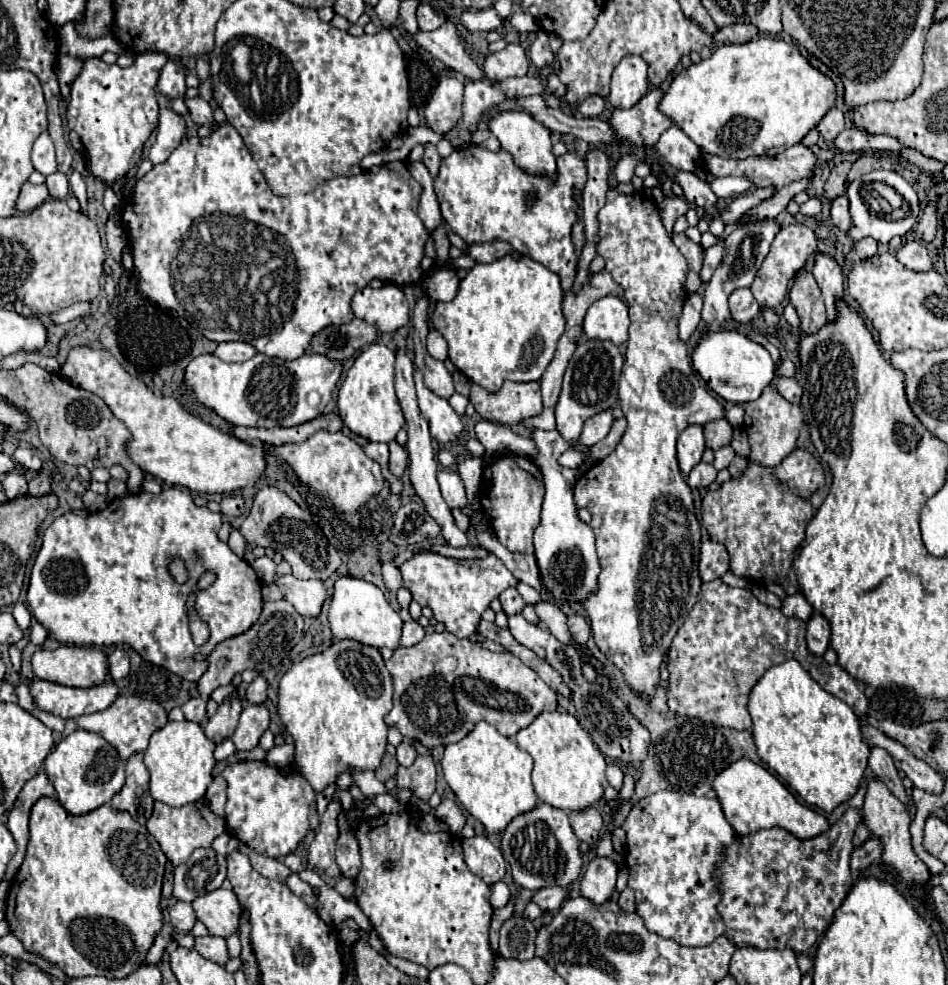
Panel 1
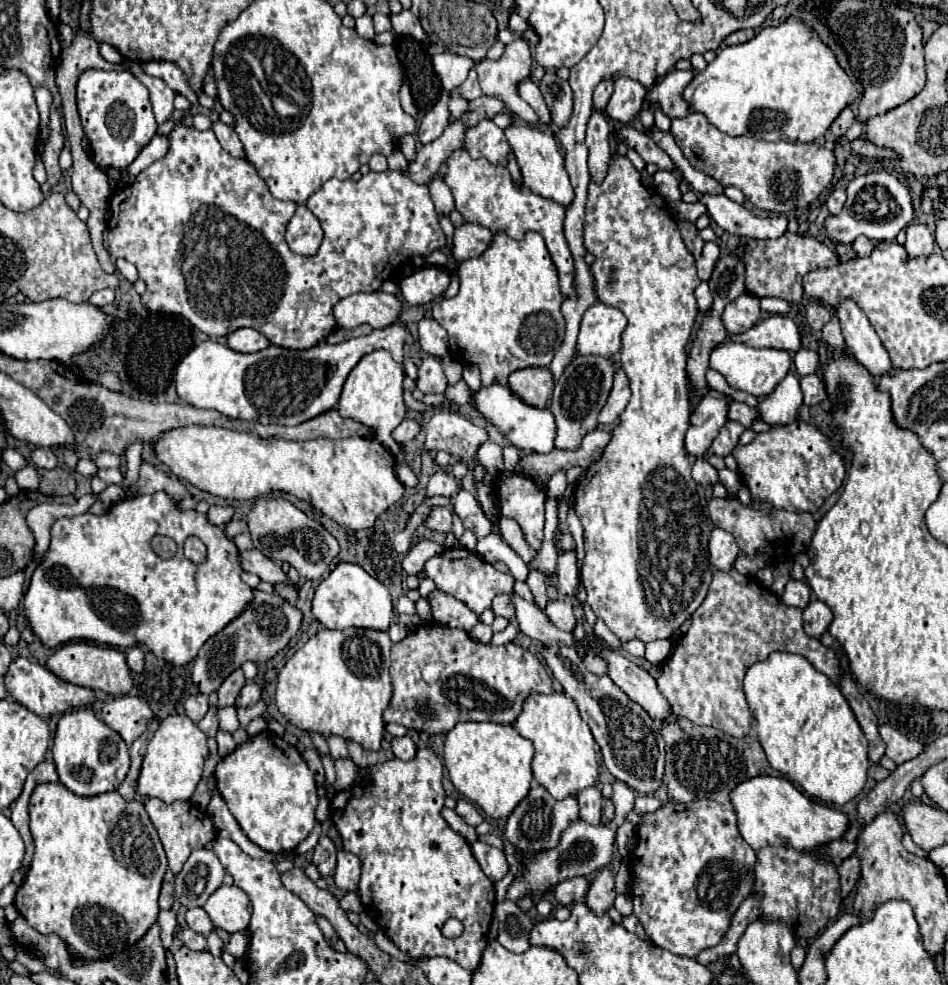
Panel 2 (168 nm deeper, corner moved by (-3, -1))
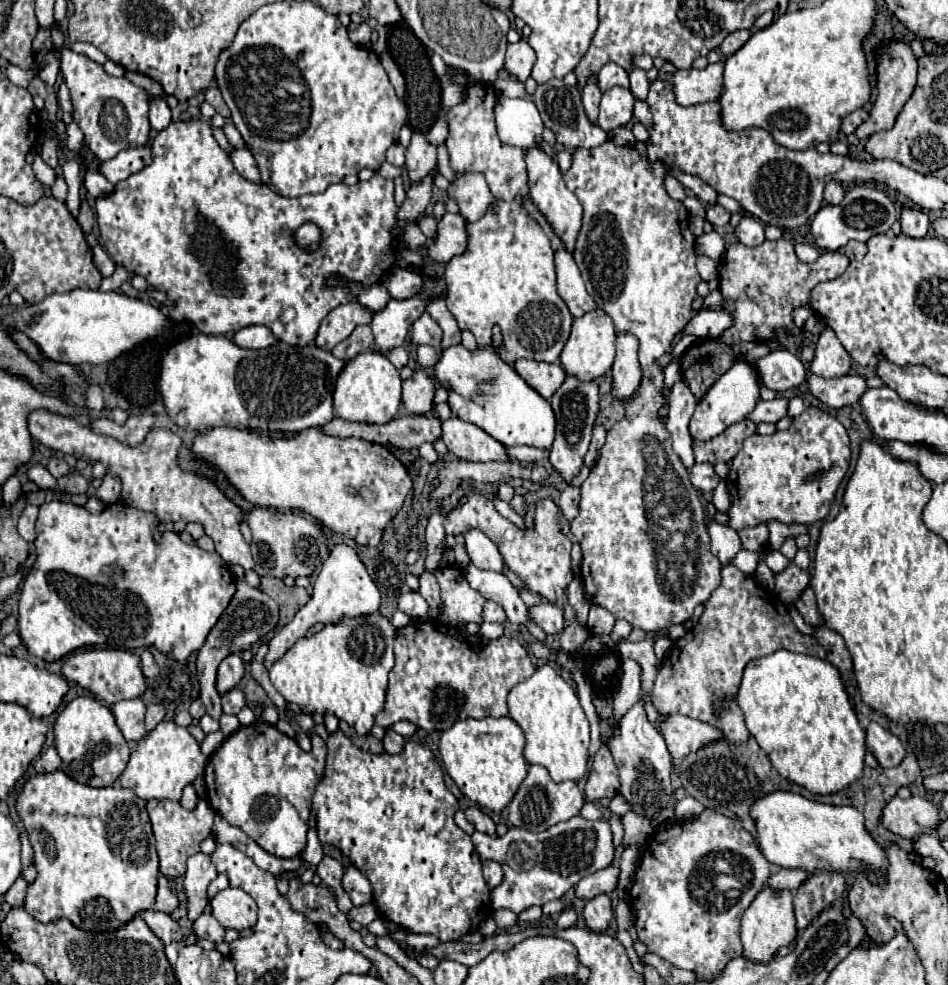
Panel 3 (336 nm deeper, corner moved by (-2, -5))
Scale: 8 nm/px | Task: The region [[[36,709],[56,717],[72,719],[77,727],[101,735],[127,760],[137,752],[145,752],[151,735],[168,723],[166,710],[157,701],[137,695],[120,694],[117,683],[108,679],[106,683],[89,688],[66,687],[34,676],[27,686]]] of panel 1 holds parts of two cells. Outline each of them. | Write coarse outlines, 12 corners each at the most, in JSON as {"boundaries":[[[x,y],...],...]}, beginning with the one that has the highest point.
{"boundaries":[[[34,676],[36,709],[67,720],[117,699],[117,683],[66,687]],[[119,693],[107,709],[74,718],[121,759],[147,750],[168,723],[157,701]]]}

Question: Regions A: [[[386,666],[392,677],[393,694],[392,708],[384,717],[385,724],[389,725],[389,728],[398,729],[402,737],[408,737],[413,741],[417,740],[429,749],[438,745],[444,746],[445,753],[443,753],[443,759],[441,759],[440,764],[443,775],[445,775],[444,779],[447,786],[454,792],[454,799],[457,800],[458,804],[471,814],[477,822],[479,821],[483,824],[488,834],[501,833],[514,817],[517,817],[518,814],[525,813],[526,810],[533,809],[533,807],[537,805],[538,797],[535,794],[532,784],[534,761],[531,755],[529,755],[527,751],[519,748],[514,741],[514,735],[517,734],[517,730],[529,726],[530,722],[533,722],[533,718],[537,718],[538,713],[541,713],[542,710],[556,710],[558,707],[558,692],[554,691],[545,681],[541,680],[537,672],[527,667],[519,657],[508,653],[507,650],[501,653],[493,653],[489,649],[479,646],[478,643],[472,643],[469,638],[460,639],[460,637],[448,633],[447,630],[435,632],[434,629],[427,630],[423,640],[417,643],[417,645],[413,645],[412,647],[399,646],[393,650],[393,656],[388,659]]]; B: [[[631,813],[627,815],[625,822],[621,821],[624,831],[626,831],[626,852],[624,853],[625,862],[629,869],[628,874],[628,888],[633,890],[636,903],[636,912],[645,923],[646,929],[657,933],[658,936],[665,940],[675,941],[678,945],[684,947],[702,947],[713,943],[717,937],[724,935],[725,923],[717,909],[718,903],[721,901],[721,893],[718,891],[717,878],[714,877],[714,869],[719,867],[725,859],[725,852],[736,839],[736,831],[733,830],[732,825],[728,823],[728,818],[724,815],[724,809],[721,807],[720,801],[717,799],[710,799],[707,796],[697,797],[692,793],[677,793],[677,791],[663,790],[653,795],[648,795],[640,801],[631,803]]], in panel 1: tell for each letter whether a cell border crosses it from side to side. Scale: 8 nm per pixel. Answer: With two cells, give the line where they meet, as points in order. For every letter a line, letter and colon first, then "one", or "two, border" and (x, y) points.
A: two, border (513, 738), (502, 734), (492, 724), (480, 720), (459, 740), (443, 745)
B: one

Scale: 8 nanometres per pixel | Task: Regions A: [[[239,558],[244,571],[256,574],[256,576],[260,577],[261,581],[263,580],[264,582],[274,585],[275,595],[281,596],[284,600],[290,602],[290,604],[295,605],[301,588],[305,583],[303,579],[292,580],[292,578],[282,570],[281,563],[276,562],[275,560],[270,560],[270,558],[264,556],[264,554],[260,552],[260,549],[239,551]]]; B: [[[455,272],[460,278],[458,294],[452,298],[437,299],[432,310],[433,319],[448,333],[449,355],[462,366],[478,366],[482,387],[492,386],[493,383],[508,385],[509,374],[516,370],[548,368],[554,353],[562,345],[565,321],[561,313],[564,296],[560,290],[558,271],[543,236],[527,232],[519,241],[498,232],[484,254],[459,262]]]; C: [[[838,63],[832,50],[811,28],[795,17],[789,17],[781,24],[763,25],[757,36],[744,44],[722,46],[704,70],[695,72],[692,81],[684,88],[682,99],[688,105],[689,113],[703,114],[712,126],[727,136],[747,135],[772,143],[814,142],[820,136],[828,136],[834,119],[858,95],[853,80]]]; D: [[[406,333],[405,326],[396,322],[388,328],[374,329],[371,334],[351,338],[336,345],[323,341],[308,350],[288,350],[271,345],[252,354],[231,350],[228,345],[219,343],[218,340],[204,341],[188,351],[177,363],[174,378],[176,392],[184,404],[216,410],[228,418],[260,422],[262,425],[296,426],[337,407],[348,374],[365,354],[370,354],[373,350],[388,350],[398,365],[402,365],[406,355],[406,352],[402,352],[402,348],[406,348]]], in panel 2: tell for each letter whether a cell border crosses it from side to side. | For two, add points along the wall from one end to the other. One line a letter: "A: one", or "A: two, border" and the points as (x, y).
A: two, border (274, 585), (283, 582), (294, 587), (299, 592)
B: one
C: one
D: one

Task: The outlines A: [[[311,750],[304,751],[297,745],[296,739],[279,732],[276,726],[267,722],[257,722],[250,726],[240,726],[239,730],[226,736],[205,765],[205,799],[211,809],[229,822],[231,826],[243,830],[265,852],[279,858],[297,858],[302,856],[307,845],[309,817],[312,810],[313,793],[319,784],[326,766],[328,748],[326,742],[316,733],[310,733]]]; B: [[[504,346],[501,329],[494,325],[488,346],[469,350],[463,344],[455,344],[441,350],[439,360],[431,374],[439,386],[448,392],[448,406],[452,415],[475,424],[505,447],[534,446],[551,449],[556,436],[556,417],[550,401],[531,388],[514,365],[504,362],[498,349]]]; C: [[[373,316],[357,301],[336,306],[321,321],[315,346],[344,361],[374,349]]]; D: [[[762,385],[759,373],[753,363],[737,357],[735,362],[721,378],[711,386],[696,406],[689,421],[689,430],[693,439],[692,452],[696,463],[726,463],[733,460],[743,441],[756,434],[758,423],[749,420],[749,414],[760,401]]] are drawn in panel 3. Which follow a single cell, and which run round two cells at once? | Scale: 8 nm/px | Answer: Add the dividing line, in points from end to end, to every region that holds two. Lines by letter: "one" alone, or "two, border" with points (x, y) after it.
A: one
B: one
C: two, border (370, 325), (358, 325), (339, 341), (331, 349), (332, 351)
D: two, border (747, 418), (728, 426), (709, 440), (693, 440)

